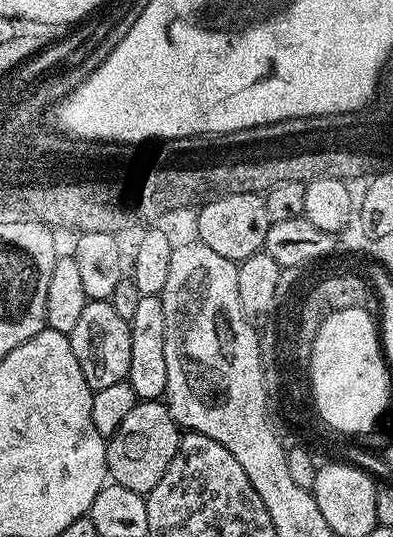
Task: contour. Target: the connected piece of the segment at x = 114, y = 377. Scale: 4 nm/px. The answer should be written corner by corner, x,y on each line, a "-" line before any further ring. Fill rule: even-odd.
87,300
84,311
80,311
80,320
68,336
72,343
72,355
76,355
76,363
80,363
80,371
84,371
84,379
91,389
103,389
111,383
127,380
128,367
132,363
130,323
120,319
110,300

